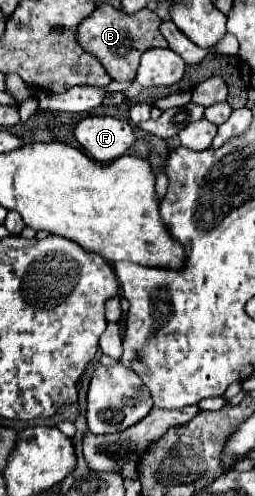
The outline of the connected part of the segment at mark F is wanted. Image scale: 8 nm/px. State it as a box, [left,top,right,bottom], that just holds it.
[74,117,136,163]

